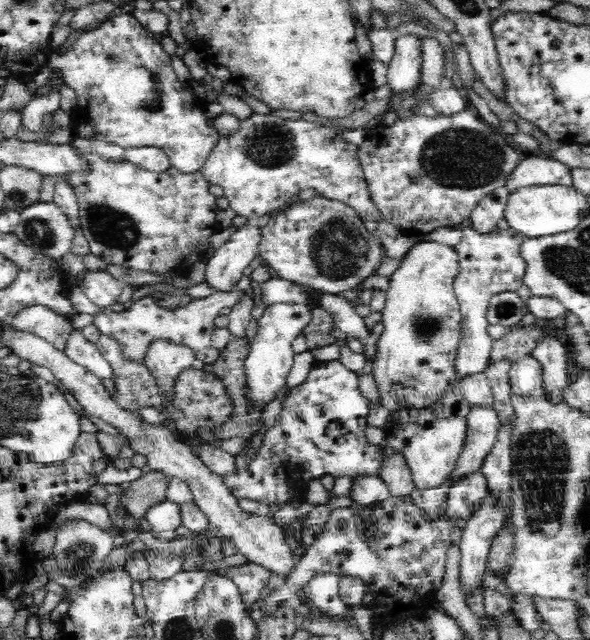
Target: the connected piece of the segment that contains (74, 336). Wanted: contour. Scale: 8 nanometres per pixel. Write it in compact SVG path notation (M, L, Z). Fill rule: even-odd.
M73 329L68 338L65 353L70 360L86 367L100 381L113 380L113 370L109 362L95 348L95 344L91 344L83 337L81 330Z

